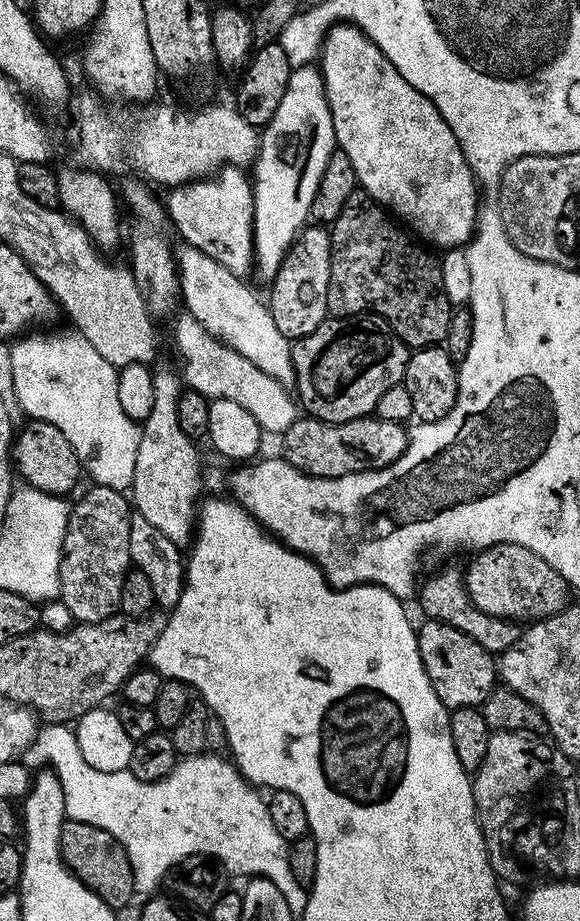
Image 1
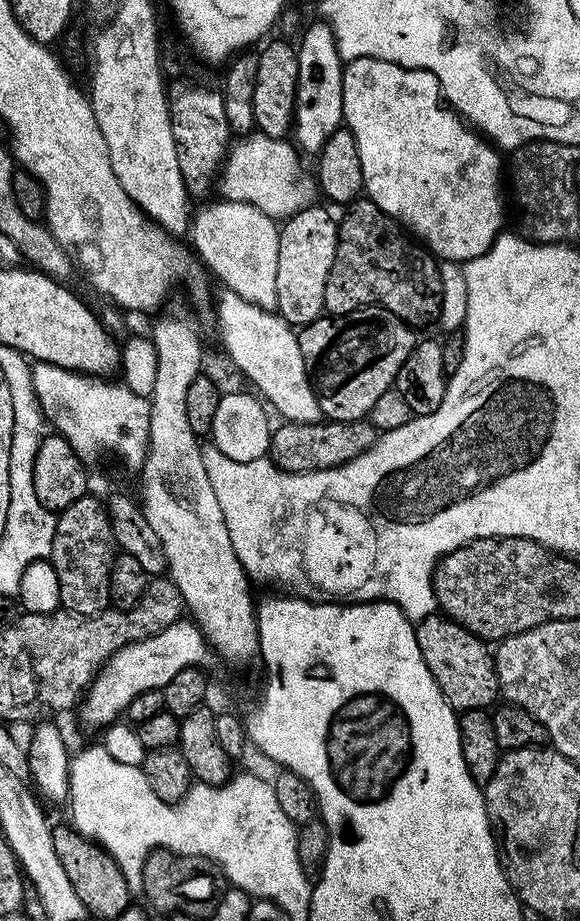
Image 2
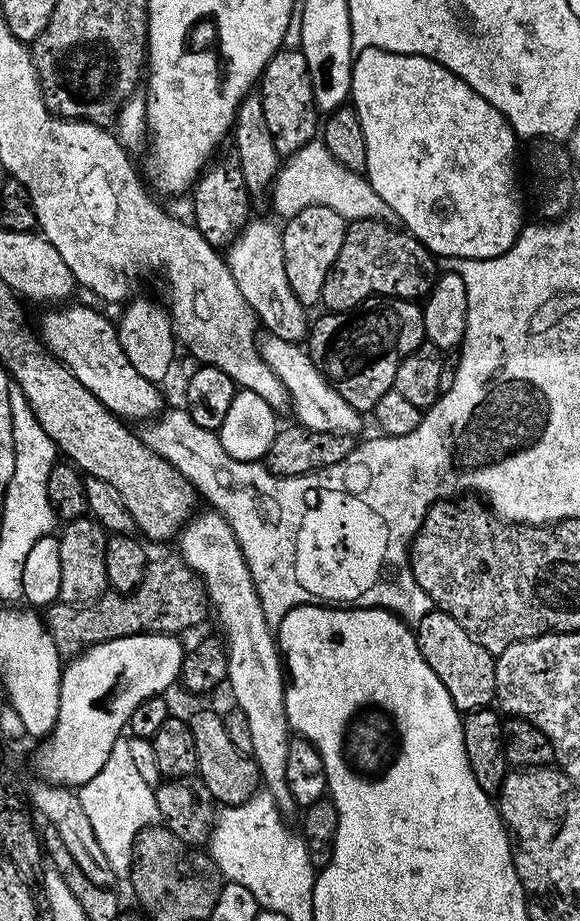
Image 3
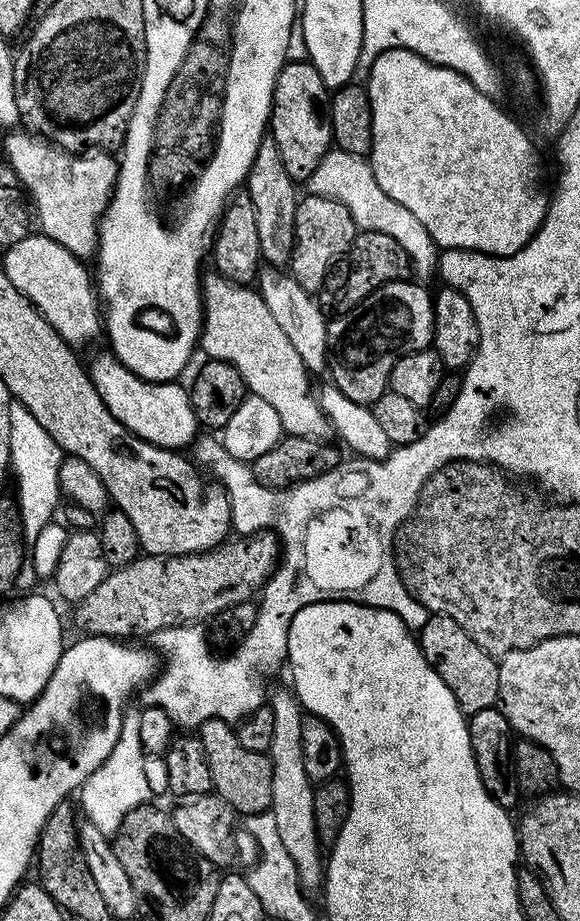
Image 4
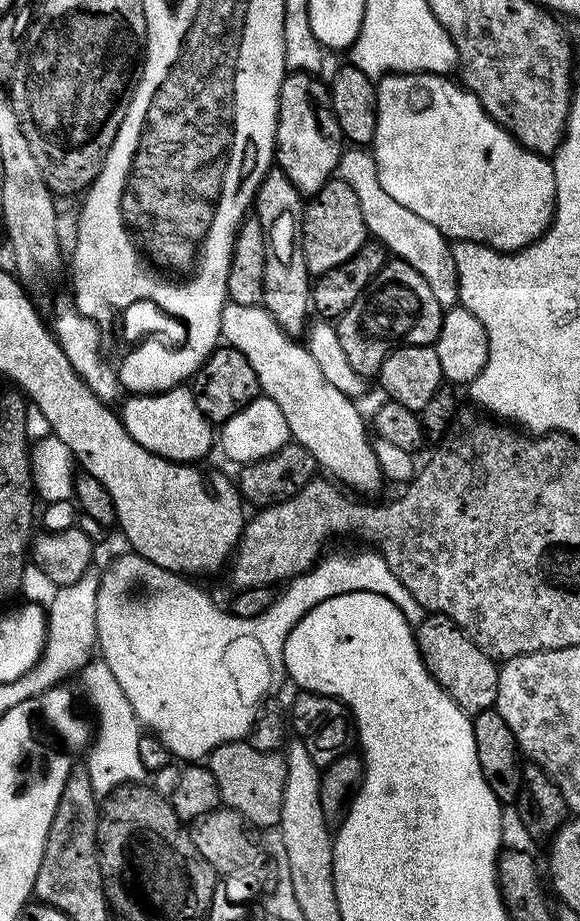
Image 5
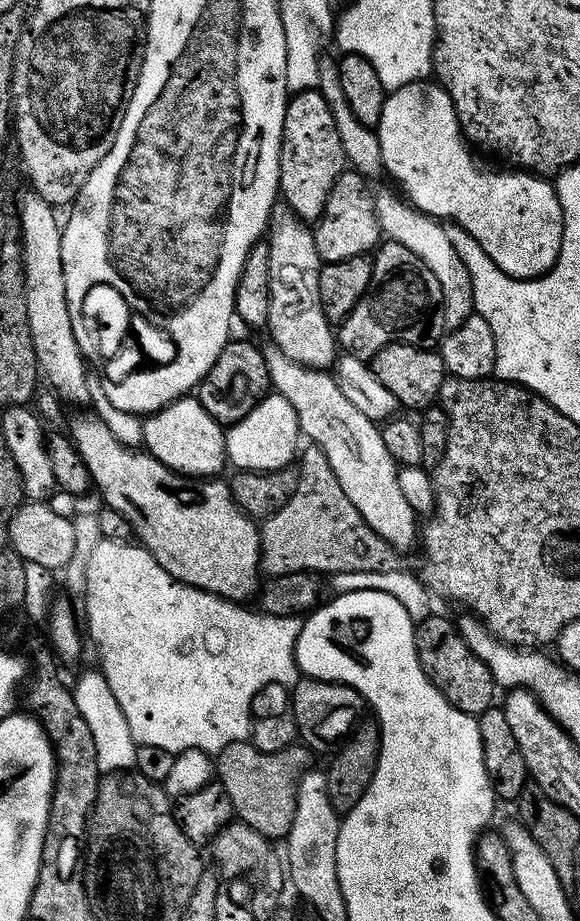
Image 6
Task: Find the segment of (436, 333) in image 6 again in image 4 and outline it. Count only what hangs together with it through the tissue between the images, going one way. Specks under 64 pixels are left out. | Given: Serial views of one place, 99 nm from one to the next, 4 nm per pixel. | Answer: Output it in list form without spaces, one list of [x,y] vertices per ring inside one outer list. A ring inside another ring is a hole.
[[[415,279],[391,280],[378,290],[374,290],[358,306],[349,312],[341,312],[328,320],[328,359],[330,361],[331,383],[336,385],[350,402],[373,405],[382,394],[389,391],[388,379],[394,362],[411,352],[420,352],[432,343],[434,330],[434,310],[432,309],[433,293],[427,292],[423,283]]]

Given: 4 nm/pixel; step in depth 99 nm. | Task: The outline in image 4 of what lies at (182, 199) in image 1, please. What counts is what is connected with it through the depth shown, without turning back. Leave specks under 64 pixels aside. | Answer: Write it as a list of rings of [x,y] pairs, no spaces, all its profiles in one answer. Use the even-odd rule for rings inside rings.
[[[284,270],[261,271],[258,276],[260,297],[270,306],[270,314],[282,326],[282,334],[290,338],[290,346],[298,350],[298,358],[308,368],[309,373],[316,374],[329,367],[328,359],[328,320],[326,313],[320,309],[319,299],[313,293],[302,290],[293,276]]]

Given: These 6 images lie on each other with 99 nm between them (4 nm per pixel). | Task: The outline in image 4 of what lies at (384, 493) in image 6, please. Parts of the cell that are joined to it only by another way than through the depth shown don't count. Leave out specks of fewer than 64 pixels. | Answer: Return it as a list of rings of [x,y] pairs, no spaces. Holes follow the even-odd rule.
[[[215,274],[205,275],[202,280],[202,327],[200,330],[200,338],[198,341],[199,347],[204,347],[204,356],[213,360],[221,360],[230,366],[234,366],[234,370],[238,370],[238,374],[242,374],[244,379],[245,389],[251,395],[262,398],[262,402],[266,402],[273,408],[274,414],[278,414],[278,422],[281,429],[289,436],[311,436],[313,438],[324,438],[329,435],[330,425],[327,416],[320,408],[320,401],[314,395],[314,388],[308,385],[310,373],[308,368],[302,362],[302,358],[298,358],[298,350],[294,350],[294,346],[290,346],[290,338],[286,338],[286,334],[282,334],[282,326],[278,326],[278,321],[274,319],[274,314],[270,314],[270,306],[266,306],[266,302],[260,297],[259,291],[255,287],[245,286],[243,284],[231,284],[229,280],[224,280],[222,277]]]

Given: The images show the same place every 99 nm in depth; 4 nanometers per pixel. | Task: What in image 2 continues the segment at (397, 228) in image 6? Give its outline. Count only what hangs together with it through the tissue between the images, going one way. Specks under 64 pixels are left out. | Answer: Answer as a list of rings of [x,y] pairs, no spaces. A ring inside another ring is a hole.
[[[259,130],[241,135],[229,147],[219,173],[219,195],[226,200],[246,202],[273,220],[283,222],[298,210],[309,208],[318,196],[318,184],[311,175],[304,173],[299,155],[297,145],[287,139],[275,140]]]

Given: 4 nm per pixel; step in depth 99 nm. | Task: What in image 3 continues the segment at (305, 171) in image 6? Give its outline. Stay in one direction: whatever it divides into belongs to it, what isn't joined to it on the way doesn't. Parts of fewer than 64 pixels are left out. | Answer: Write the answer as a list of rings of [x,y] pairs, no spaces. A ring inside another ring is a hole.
[[[286,47],[275,52],[258,81],[258,95],[262,98],[262,110],[266,113],[266,127],[270,130],[270,138],[274,138],[274,146],[281,157],[293,156],[298,150],[302,150],[302,146],[317,139],[322,116],[314,102],[310,70],[306,66],[303,52]]]

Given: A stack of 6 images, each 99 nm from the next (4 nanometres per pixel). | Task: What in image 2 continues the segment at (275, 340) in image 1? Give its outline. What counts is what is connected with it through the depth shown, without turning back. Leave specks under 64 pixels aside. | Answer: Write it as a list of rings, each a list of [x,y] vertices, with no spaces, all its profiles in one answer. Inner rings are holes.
[[[227,290],[221,291],[220,301],[216,304],[216,324],[220,327],[220,340],[232,359],[232,364],[238,371],[244,372],[244,376],[253,384],[251,387],[259,392],[265,401],[285,421],[294,424],[315,424],[321,419],[322,413],[316,401],[316,392],[308,380],[308,371],[302,358],[302,350],[297,333],[276,312],[267,312],[242,298],[238,294]]]

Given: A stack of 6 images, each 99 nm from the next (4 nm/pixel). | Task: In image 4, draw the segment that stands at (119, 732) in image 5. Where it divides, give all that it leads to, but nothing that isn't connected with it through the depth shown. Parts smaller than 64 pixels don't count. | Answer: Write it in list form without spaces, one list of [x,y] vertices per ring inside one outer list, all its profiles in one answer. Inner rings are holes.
[[[125,711],[122,730],[118,734],[118,742],[114,750],[110,750],[110,758],[90,774],[79,789],[80,804],[84,807],[87,823],[105,834],[114,834],[120,828],[120,823],[130,814],[130,810],[145,807],[146,774],[144,773],[145,754],[138,742],[139,711]]]

